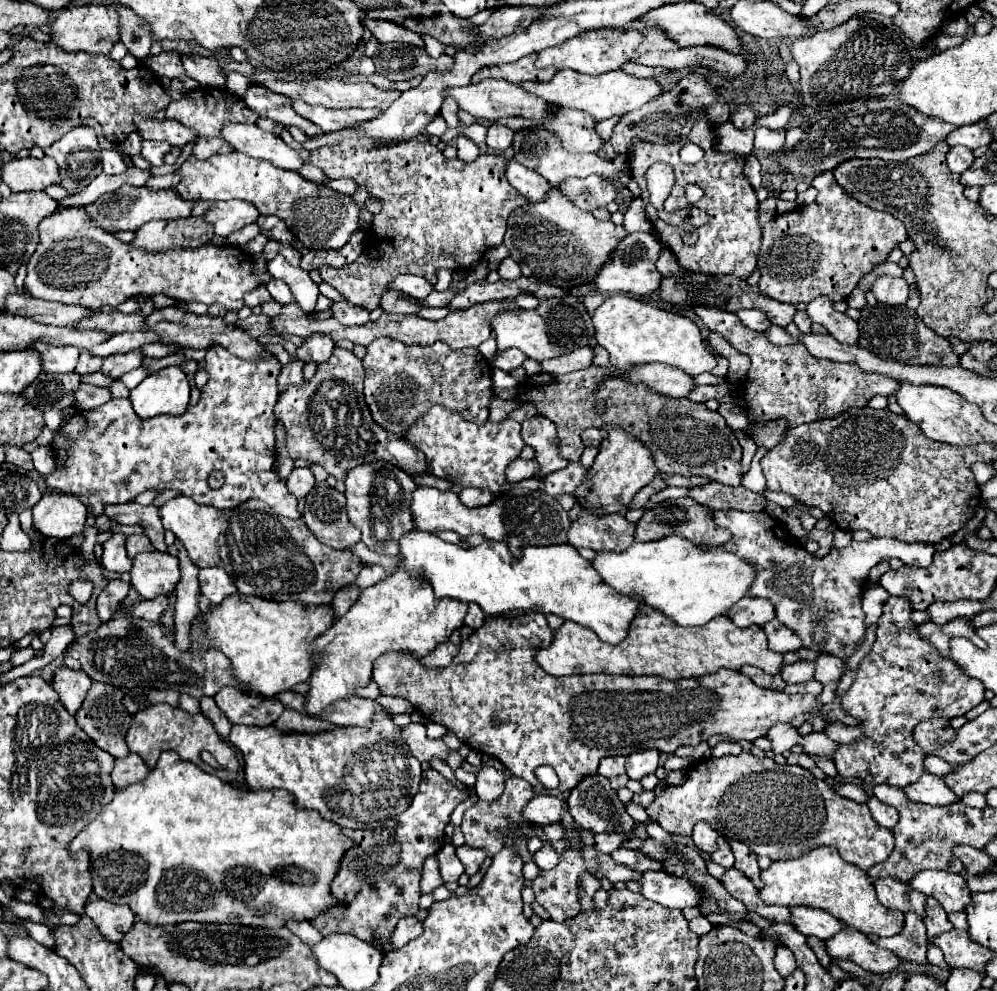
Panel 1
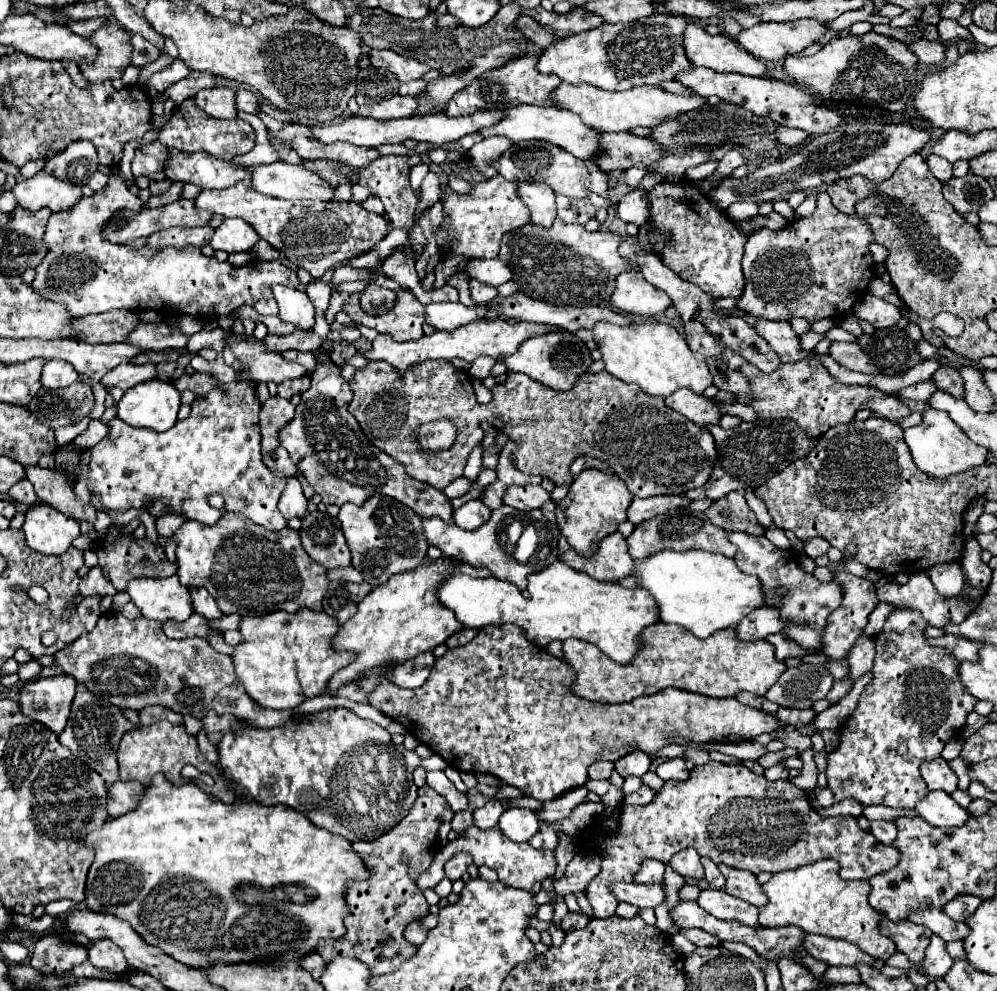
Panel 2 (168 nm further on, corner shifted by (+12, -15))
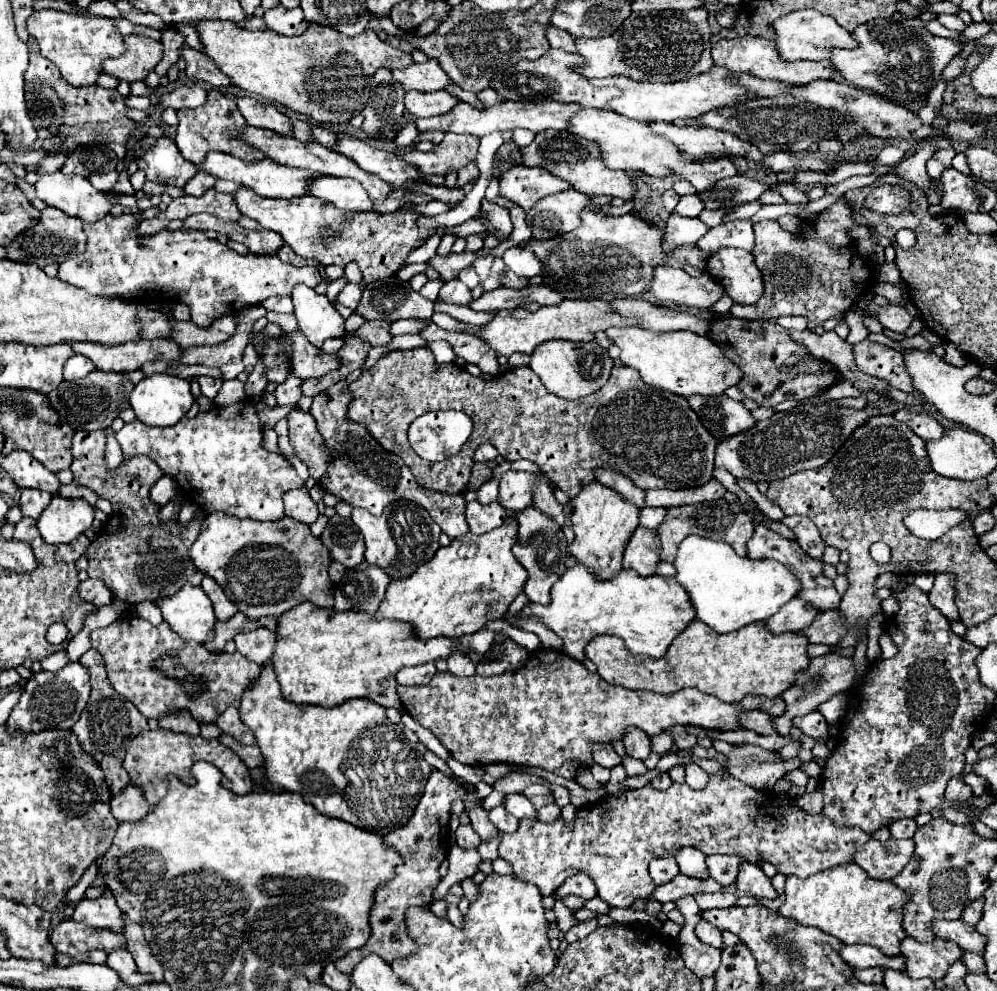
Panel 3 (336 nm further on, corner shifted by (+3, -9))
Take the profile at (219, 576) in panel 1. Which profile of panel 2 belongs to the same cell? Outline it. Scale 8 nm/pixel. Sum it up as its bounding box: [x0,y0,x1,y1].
[189,587,221,619]

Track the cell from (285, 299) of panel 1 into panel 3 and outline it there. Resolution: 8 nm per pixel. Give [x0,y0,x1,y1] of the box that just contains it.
[262,297,292,313]

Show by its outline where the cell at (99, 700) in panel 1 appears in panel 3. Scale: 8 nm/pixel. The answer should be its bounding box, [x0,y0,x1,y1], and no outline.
[72,649,148,795]

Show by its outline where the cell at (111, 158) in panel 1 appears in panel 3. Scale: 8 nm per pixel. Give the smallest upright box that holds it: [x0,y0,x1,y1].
[88,171,118,191]

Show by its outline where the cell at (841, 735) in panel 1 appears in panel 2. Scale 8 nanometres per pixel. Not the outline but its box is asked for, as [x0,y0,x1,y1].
[773,729,813,753]

